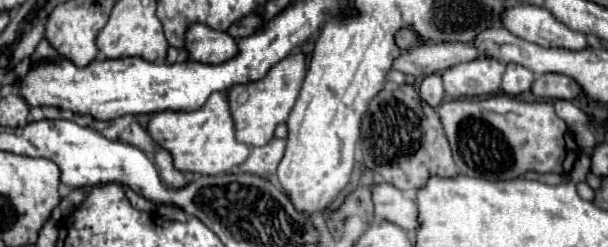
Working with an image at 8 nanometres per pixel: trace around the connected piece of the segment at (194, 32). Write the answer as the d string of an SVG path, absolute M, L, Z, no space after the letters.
M190 24L190 30L186 30L186 52L190 60L202 64L222 64L236 56L238 44L226 32L204 24Z

